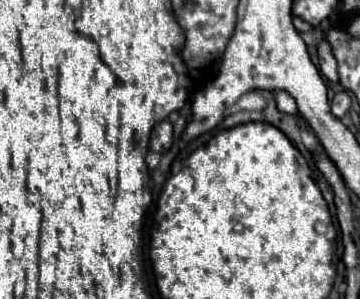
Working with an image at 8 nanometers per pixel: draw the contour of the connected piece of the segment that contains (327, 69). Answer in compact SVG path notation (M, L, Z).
M324 50L320 52L320 72L330 80L330 82L338 82L338 70L336 70L336 58L332 54L332 50Z

